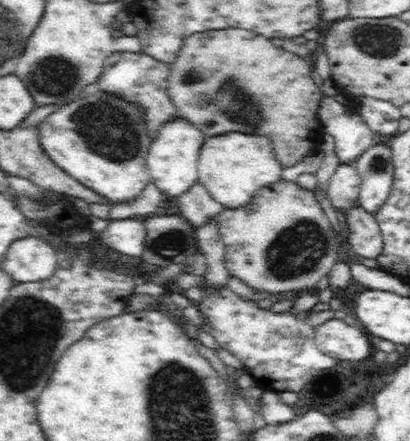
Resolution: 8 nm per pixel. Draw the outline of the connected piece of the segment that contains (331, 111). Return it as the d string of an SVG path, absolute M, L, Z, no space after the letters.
M322 96L318 117L324 133L330 134L335 141L334 149L341 164L353 162L373 145L375 132L357 107L341 105L333 96Z

